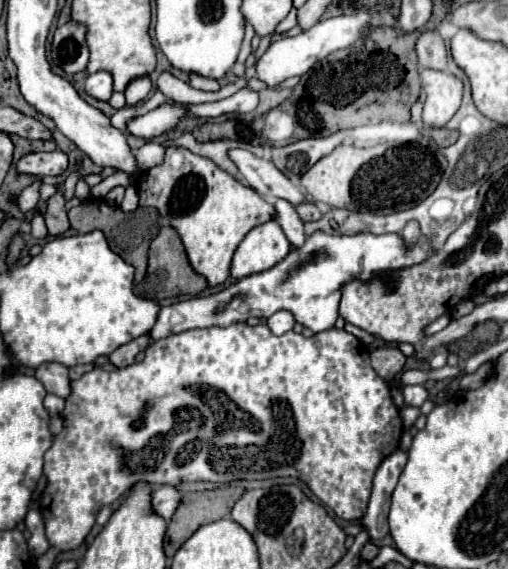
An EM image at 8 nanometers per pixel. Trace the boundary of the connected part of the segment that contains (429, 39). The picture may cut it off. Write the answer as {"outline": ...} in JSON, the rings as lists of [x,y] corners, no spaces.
{"outline":[[[425,31],[417,41],[419,65],[427,69],[447,71],[447,49],[437,31]]]}

